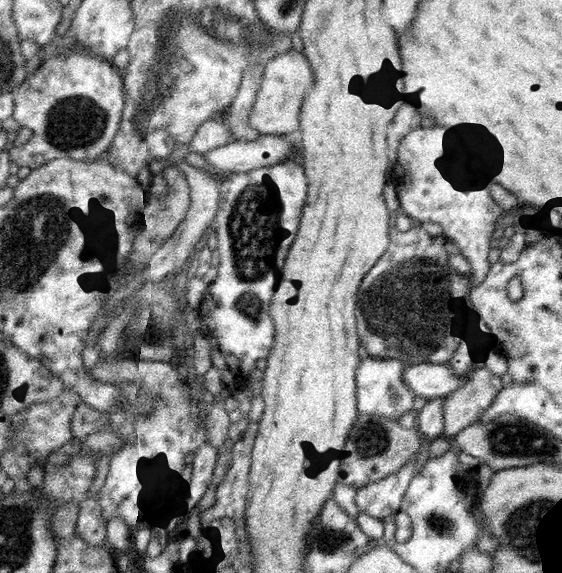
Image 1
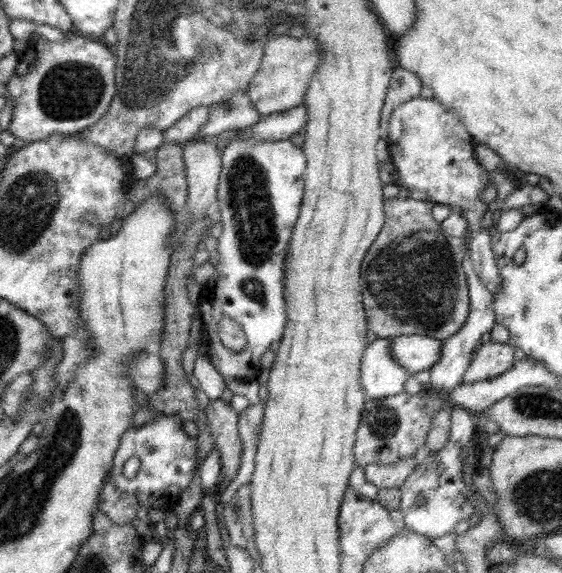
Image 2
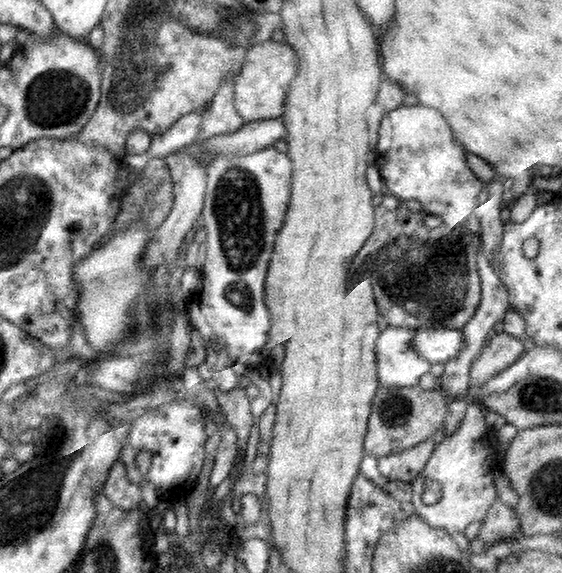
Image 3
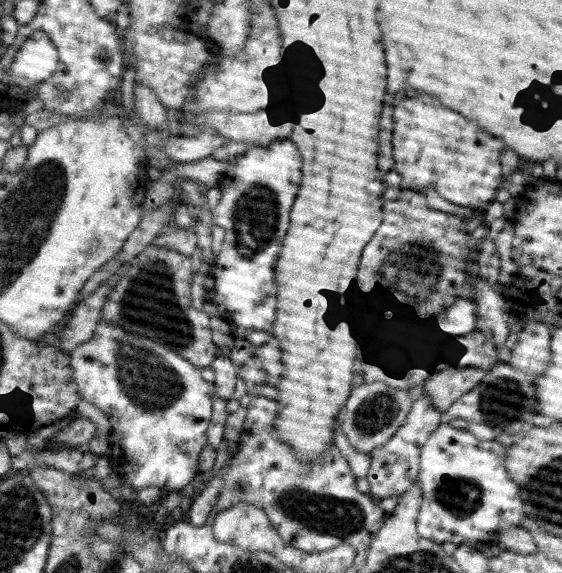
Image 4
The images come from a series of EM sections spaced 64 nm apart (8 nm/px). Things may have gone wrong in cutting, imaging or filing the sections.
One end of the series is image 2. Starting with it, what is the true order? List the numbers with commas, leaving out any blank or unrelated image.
2, 3, 1, 4

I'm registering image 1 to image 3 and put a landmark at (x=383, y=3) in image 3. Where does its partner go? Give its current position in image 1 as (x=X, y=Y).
(x=410, y=23)

